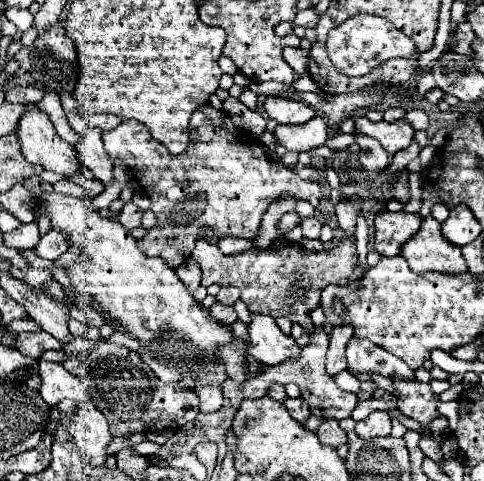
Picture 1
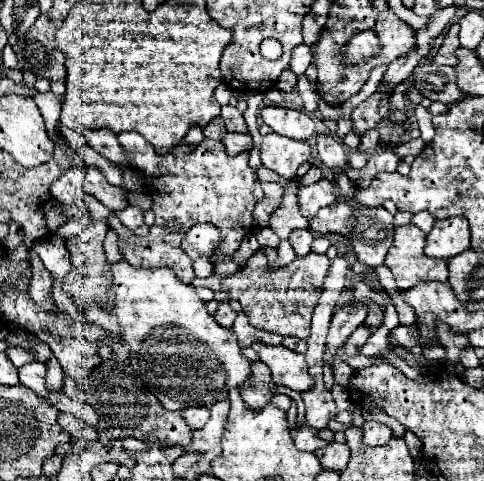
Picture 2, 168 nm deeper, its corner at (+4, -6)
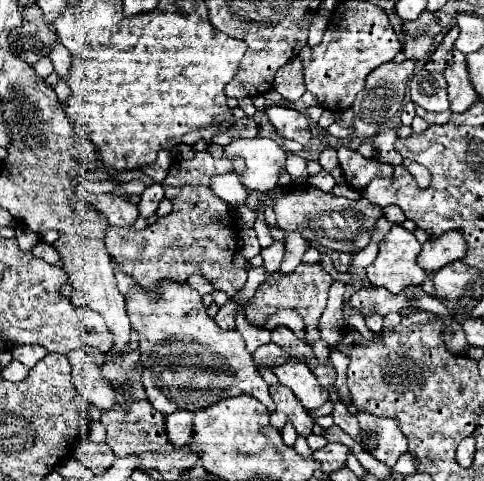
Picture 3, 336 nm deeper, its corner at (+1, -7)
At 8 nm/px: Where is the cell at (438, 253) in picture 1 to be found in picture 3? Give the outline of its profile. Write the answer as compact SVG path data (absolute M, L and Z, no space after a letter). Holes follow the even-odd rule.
M391 226L379 244L379 254L371 266L365 268L373 286L383 286L389 292L401 292L403 288L421 282L429 276L415 264L421 244L403 226Z

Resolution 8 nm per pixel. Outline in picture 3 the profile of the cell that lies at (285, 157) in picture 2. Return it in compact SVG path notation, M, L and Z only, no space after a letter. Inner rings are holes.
M253 138L253 140L235 140L223 146L223 156L243 158L245 170L239 174L239 182L245 190L255 192L269 192L279 182L279 170L285 168L287 154L281 146L277 146L271 138Z

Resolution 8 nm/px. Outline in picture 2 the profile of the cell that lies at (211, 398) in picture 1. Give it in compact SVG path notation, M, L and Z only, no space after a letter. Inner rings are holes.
M204 405L188 407L188 409L182 411L182 415L184 415L184 419L188 421L188 425L190 425L192 429L200 429L200 427L204 427L204 423L208 421L208 417L210 417L210 409L204 407Z

